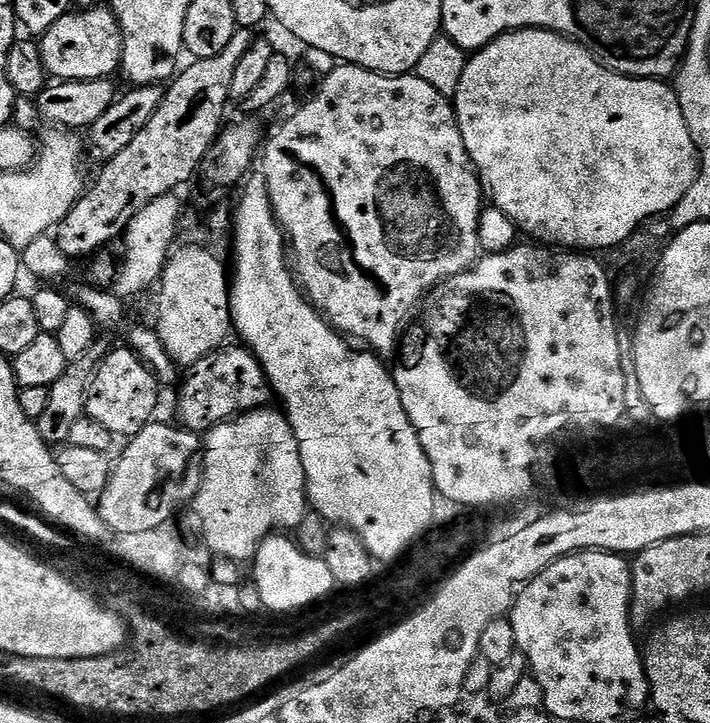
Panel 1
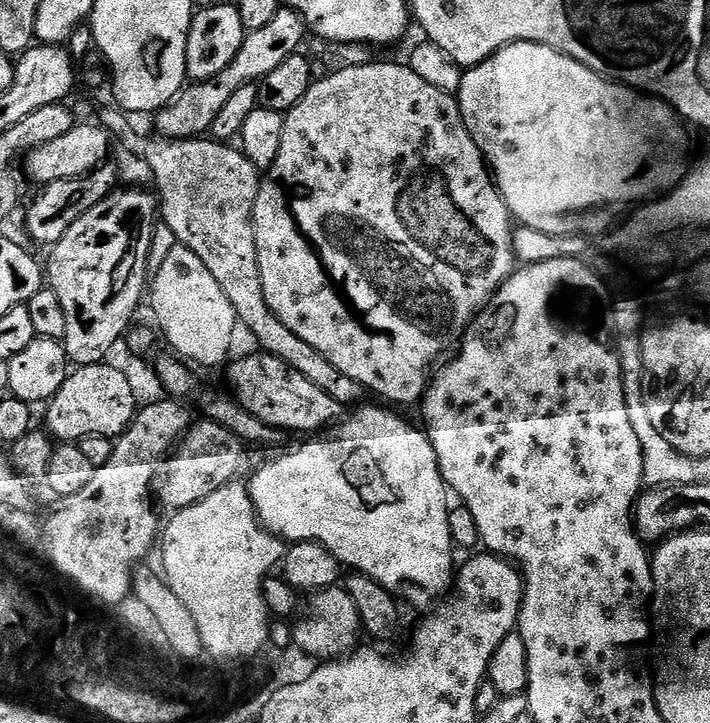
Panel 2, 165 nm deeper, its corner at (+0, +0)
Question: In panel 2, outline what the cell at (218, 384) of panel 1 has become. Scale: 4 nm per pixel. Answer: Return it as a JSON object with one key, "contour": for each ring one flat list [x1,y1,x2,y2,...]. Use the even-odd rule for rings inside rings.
{"contour":[[256,350,253,356,234,360,227,365,228,384,232,387,230,396,254,418,266,422,266,426,278,428,284,434,288,432,316,434,335,425,345,415,345,405,334,402,334,398,330,398,326,390,314,386,310,378,298,374,298,370,290,370,286,362,269,356,263,350]]}

